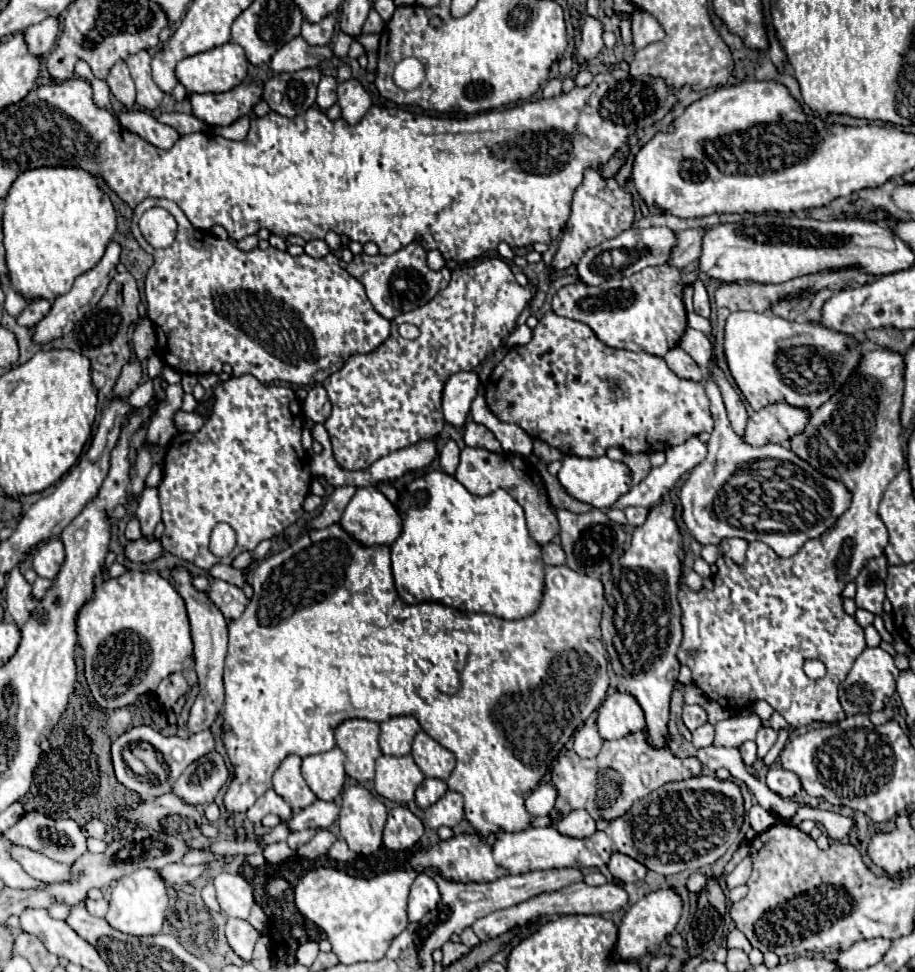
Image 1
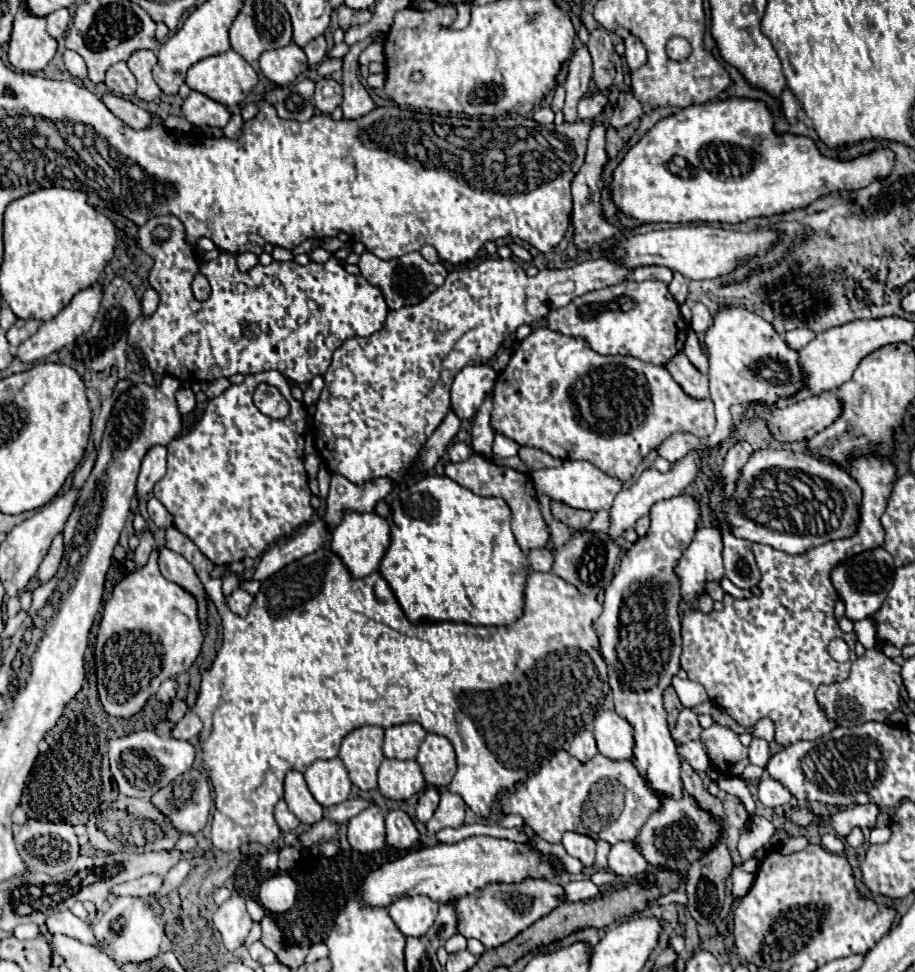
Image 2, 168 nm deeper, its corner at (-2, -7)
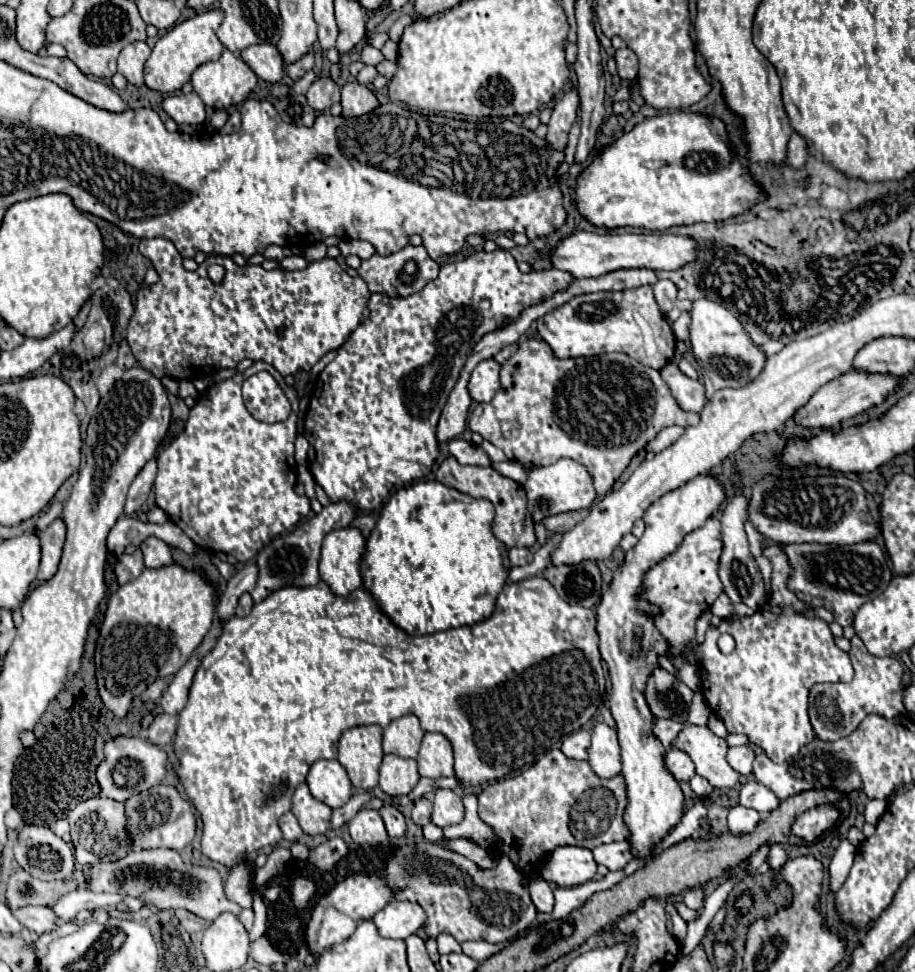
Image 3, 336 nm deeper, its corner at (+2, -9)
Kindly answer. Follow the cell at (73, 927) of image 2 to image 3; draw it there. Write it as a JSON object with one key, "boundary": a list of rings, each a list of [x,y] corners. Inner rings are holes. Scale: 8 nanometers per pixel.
{"boundary":[[[22,907],[14,911],[14,915],[24,927],[36,931],[38,935],[52,933],[58,927],[58,917],[50,907]]]}

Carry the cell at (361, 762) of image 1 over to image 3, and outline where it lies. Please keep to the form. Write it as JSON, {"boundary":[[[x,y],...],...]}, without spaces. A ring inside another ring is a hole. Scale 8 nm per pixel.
{"boundary":[[[382,727],[346,729],[338,743],[338,761],[348,771],[358,791],[372,791],[378,785],[378,767],[382,763]]]}

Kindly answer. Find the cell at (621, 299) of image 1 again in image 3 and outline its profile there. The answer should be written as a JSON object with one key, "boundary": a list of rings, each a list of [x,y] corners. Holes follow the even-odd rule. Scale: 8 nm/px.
{"boundary":[[[652,287],[576,295],[538,319],[538,335],[552,347],[556,357],[590,357],[620,351],[652,369],[662,369],[676,351],[676,337],[654,299]]]}

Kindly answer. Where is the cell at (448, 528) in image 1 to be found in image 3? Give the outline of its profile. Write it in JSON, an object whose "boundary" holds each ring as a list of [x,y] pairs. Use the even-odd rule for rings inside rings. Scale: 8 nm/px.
{"boundary":[[[418,481],[408,487],[402,487],[386,501],[374,531],[368,535],[366,553],[362,561],[362,581],[364,581],[362,585],[374,595],[380,609],[408,635],[426,635],[426,633],[436,633],[436,631],[444,631],[450,627],[472,625],[472,623],[478,623],[480,619],[488,619],[488,615],[492,615],[492,611],[496,609],[496,595],[502,591],[508,579],[510,567],[512,567],[508,563],[508,549],[492,533],[492,523],[494,523],[494,505],[488,499],[472,499],[470,495],[464,495],[454,487],[446,487],[440,481]]]}

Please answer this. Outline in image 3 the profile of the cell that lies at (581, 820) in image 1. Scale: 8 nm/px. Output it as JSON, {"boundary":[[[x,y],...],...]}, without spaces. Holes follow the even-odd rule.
{"boundary":[[[572,845],[558,847],[546,857],[542,865],[542,877],[558,887],[574,887],[586,883],[594,877],[594,873],[596,861],[592,851]]]}

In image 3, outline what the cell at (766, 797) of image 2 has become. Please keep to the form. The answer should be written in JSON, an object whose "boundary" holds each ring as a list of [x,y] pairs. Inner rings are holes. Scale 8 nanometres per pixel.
{"boundary":[[[748,781],[740,789],[740,805],[756,809],[758,813],[770,813],[780,805],[780,799],[776,799],[776,795],[768,791],[768,787],[756,781]]]}

